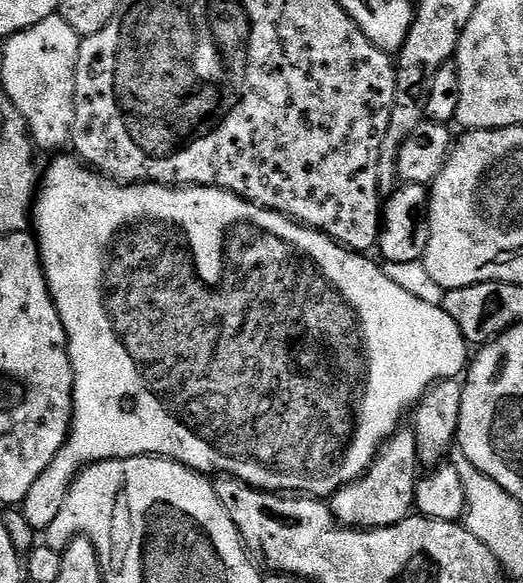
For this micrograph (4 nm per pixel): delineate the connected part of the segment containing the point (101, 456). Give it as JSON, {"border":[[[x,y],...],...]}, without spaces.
{"border":[[[68,157],[55,159],[46,170],[44,167],[35,199],[35,237],[37,248],[41,251],[41,264],[45,267],[45,279],[49,285],[55,308],[63,320],[63,328],[67,332],[69,341],[69,359],[73,369],[73,425],[69,427],[69,440],[63,444],[63,448],[57,453],[55,460],[51,460],[51,464],[47,464],[43,476],[39,476],[39,480],[35,480],[35,484],[31,484],[31,492],[27,492],[25,497],[23,513],[27,516],[27,524],[31,524],[33,530],[38,532],[48,530],[49,525],[55,520],[55,516],[59,516],[59,508],[63,508],[63,500],[67,500],[67,492],[71,488],[71,484],[85,467],[91,466],[95,462],[110,462],[116,458],[143,458],[146,456],[170,458],[173,462],[183,464],[187,468],[196,470],[199,474],[238,478],[251,484],[256,490],[292,492],[297,496],[328,500],[335,492],[339,492],[347,484],[351,484],[357,478],[362,478],[367,473],[380,455],[382,446],[397,433],[399,427],[404,423],[401,421],[404,418],[406,421],[407,415],[416,407],[419,399],[435,383],[442,382],[444,378],[457,378],[466,373],[471,350],[459,332],[459,324],[455,324],[455,320],[451,320],[451,316],[447,316],[444,305],[427,304],[427,302],[411,296],[411,293],[389,280],[384,275],[382,267],[378,263],[373,263],[364,253],[348,250],[346,246],[339,245],[318,230],[312,230],[311,227],[302,226],[300,222],[294,222],[293,219],[286,218],[279,212],[257,206],[254,202],[248,202],[238,194],[232,194],[230,190],[220,190],[214,186],[158,186],[156,182],[122,184],[112,178],[104,178],[101,174],[86,168],[76,157]]]}

